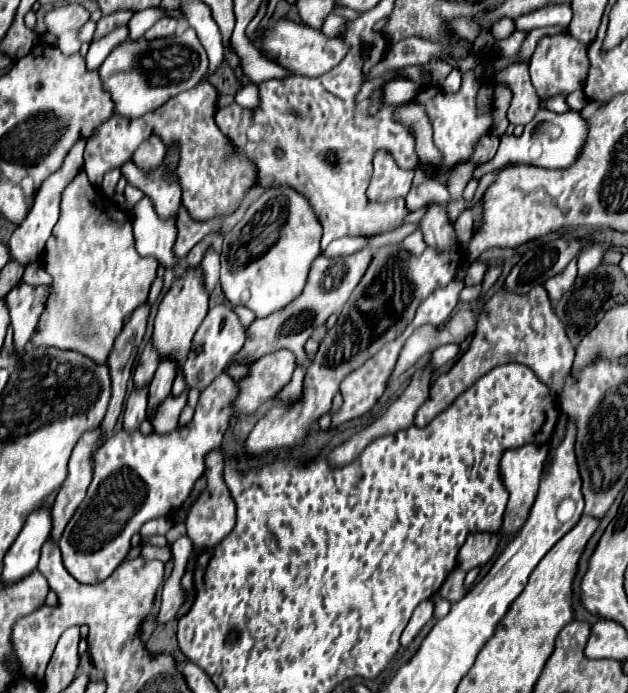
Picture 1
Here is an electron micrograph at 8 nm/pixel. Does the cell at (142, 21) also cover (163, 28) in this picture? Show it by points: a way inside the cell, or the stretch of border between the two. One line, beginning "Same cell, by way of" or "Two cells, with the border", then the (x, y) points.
Two cells, with the border (144, 37), (144, 35), (147, 33), (147, 30), (150, 30), (151, 26), (154, 26), (163, 16)

